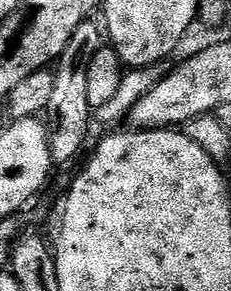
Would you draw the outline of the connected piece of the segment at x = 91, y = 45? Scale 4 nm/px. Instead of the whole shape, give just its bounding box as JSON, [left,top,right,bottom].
[47,19,104,166]

